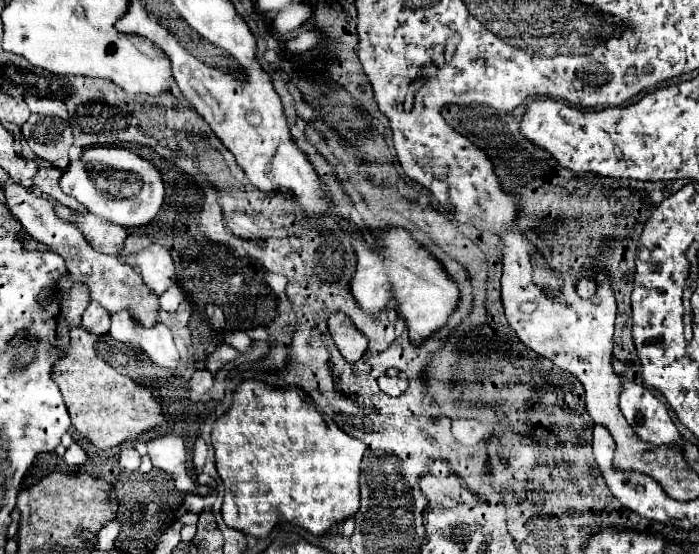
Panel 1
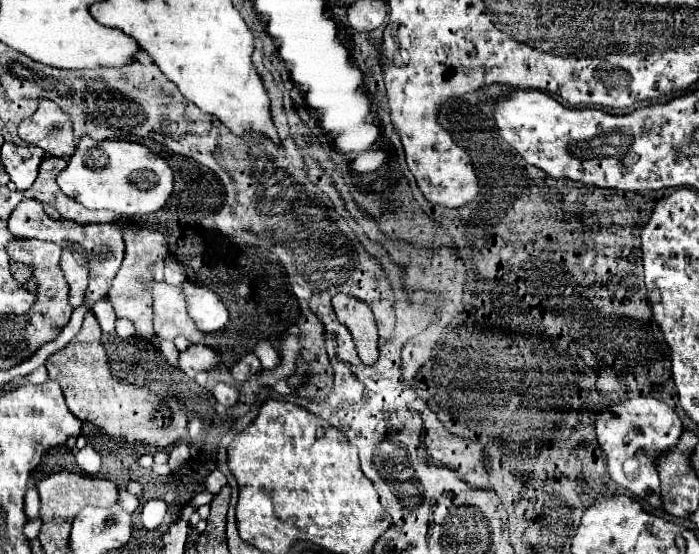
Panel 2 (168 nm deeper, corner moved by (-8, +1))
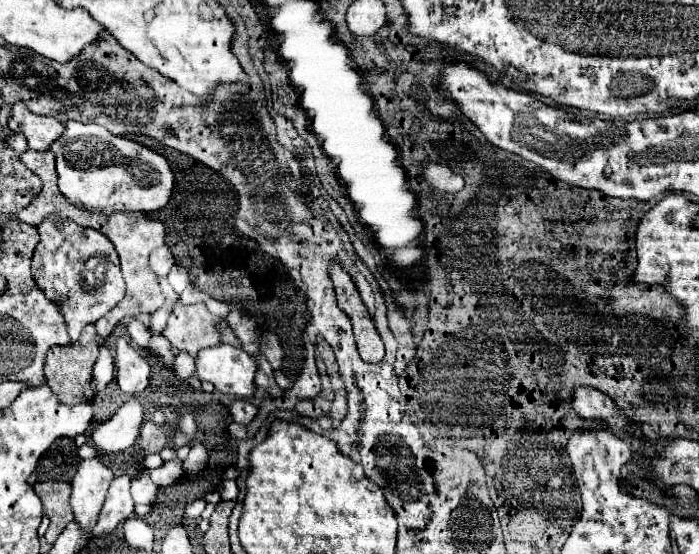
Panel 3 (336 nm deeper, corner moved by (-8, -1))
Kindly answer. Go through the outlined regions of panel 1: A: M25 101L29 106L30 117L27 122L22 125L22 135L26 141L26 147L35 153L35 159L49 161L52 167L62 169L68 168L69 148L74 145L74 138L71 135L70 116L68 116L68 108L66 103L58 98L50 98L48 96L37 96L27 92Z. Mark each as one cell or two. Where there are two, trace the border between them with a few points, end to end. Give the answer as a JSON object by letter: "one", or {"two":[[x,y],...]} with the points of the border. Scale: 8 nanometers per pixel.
{"A":"one"}

